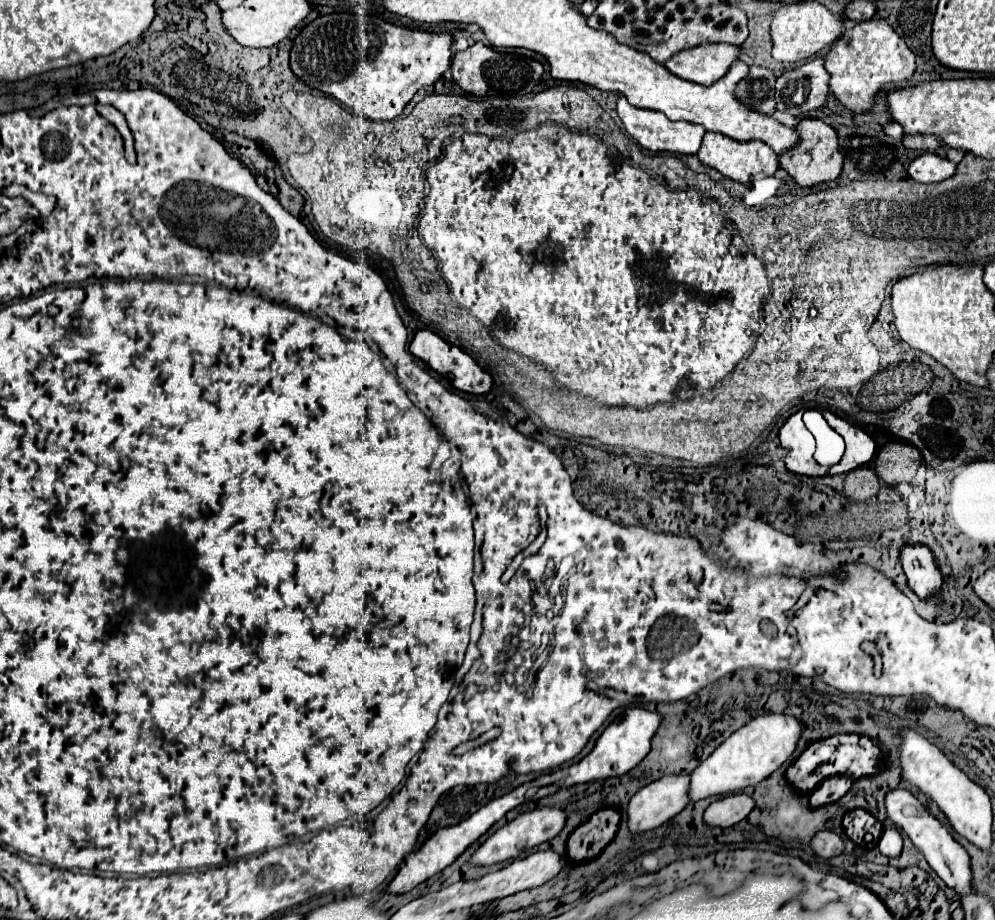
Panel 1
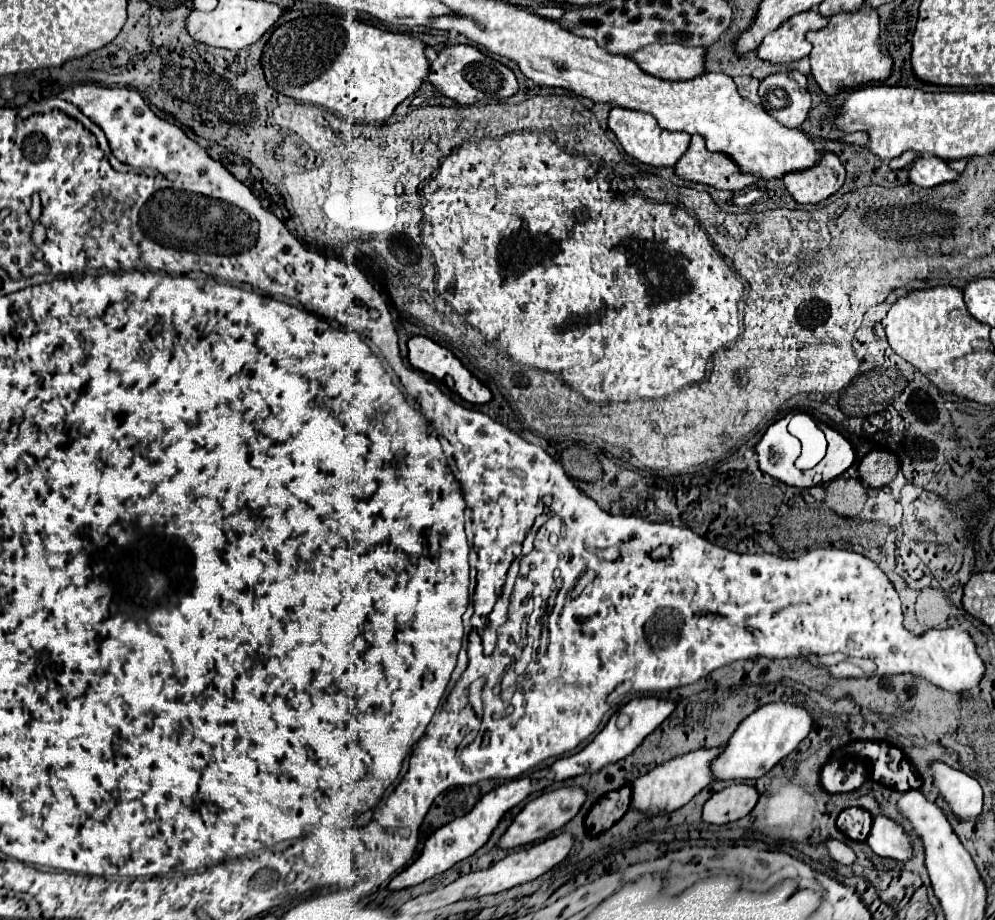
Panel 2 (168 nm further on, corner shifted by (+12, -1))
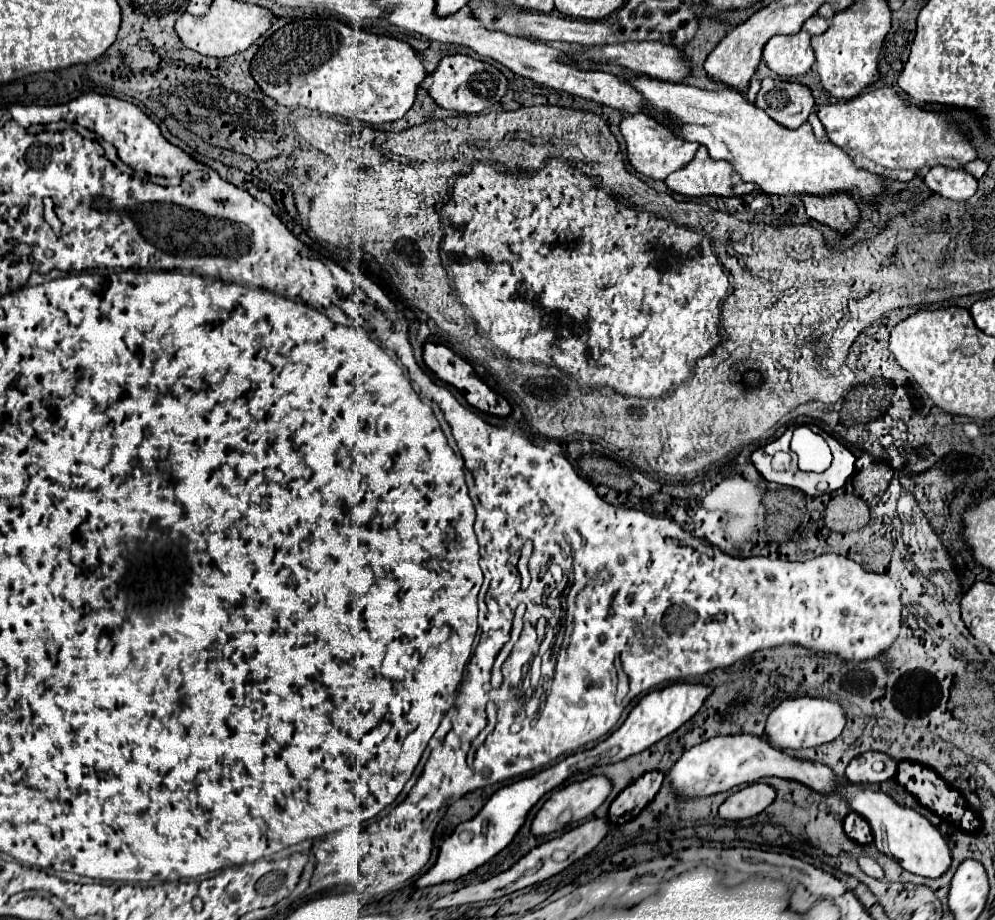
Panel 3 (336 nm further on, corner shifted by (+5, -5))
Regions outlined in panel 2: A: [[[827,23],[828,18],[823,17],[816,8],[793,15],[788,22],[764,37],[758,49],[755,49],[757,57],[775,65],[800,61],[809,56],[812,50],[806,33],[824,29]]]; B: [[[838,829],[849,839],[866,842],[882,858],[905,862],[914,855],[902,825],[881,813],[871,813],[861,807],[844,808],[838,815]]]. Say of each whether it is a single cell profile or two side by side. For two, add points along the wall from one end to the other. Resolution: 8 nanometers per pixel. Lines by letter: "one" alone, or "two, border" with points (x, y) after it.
A: one
B: two, border (874, 813), (870, 832), (865, 841)

